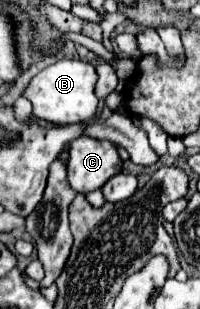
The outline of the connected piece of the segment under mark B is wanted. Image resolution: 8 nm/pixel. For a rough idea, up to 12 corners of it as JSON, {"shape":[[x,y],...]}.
{"shape":[[57,60],[21,96],[47,126],[89,122],[95,68]]}

